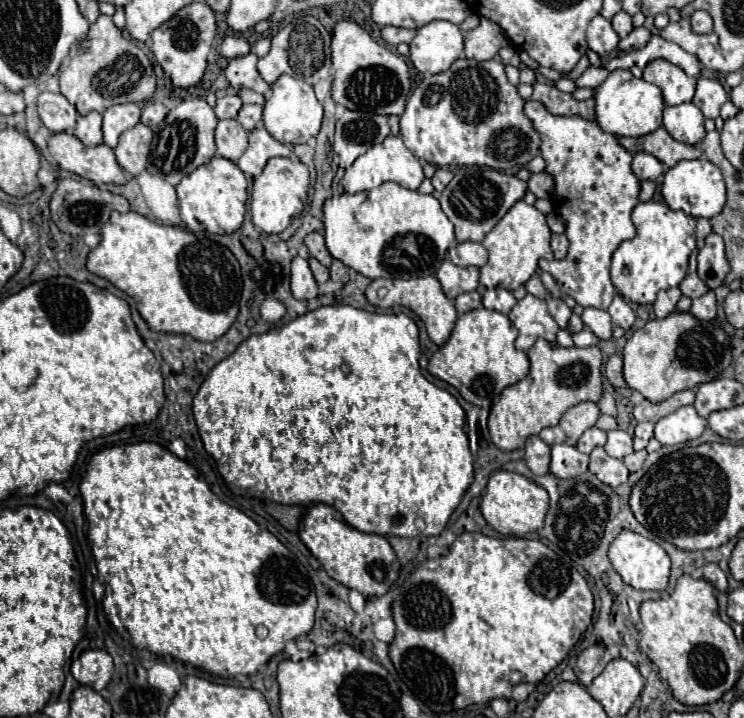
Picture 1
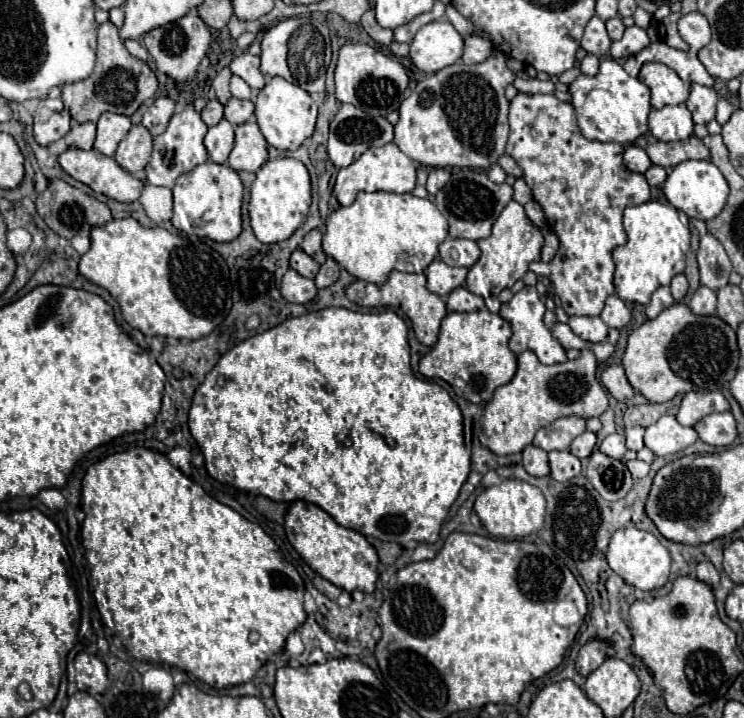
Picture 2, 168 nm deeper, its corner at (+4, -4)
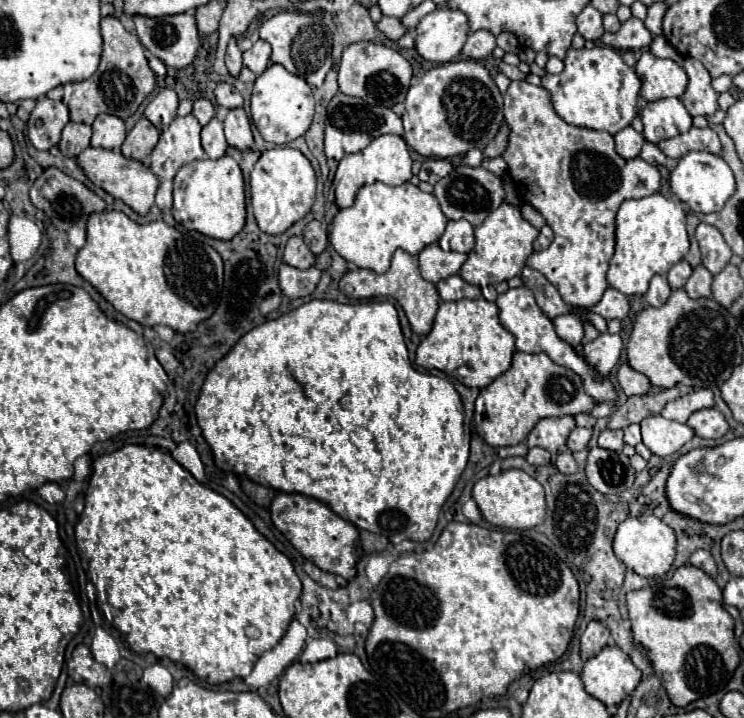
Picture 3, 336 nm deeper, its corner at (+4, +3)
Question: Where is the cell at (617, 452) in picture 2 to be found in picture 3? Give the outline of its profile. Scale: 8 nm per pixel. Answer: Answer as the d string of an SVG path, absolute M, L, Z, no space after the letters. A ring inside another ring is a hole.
M605 429L605 431L599 435L599 447L601 447L601 449L609 449L609 451L621 453L623 445L625 445L625 443L623 443L623 431L621 431L621 429L617 429L617 431Z

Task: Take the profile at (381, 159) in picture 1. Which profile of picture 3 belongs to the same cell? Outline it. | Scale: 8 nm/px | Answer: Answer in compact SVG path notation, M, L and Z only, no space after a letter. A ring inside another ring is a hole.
M381 135L377 139L371 141L369 147L365 147L359 153L351 153L347 157L343 157L339 161L333 185L335 185L335 201L337 205L349 207L355 201L355 193L359 187L367 185L367 183L375 183L375 181L383 181L387 185L403 185L411 179L411 155L407 149L407 143L403 137L399 135Z

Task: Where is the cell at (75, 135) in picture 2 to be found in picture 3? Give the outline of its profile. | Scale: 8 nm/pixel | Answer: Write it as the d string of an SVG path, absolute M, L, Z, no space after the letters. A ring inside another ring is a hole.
M69 121L63 129L63 137L57 147L65 157L75 159L83 149L89 147L89 141L91 141L91 127L85 123Z

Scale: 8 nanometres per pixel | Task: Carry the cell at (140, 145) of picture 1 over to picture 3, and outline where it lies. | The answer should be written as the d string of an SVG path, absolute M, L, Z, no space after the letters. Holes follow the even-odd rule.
M143 117L127 133L127 139L123 143L123 155L137 159L137 161L145 161L145 157L149 157L149 153L157 145L157 141L159 141L159 131L155 129L155 125L151 121L147 121Z

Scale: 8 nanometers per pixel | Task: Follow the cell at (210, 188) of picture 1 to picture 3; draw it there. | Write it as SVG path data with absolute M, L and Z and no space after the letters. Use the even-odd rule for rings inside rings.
M223 155L221 159L201 159L181 167L179 173L175 175L173 217L188 231L197 231L221 241L233 239L245 225L245 183L243 183L243 175L237 161L229 155Z

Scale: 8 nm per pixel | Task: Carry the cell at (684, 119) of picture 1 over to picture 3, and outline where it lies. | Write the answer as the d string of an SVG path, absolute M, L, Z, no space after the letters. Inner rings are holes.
M677 97L647 103L641 111L641 119L643 137L653 145L691 129L691 115Z

